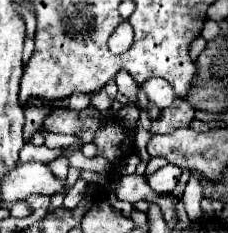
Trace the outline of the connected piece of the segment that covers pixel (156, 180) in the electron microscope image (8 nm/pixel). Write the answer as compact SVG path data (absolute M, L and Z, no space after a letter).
M165 165L161 167L159 171L155 171L153 175L149 175L147 183L151 185L153 191L157 193L171 193L173 187L177 185L179 181L179 175L181 175L181 169L175 167L175 165Z

